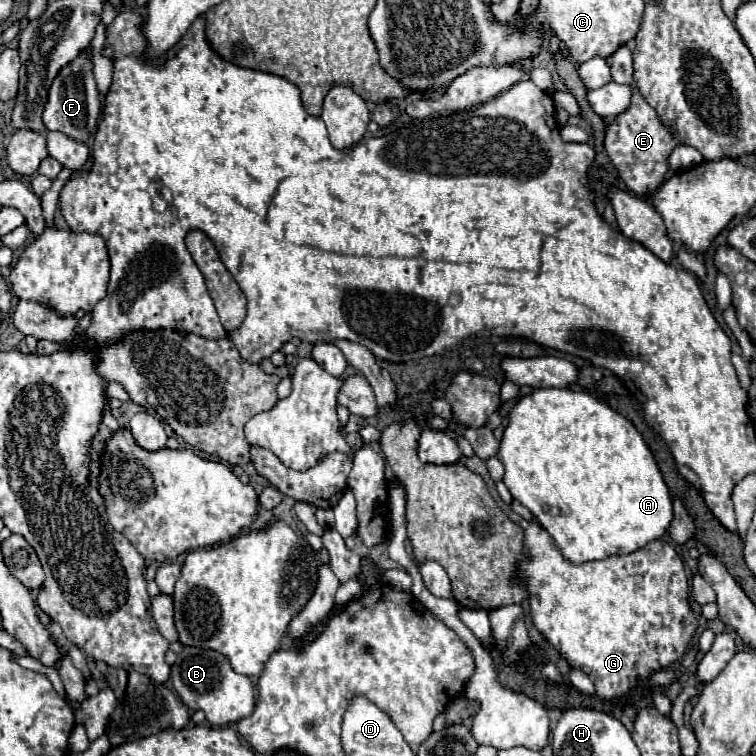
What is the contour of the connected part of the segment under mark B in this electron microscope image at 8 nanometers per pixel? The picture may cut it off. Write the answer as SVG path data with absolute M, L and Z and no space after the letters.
M185 646L177 662L171 666L171 680L183 704L191 710L203 710L209 724L213 726L227 726L239 722L255 708L255 688L251 680L237 674L231 668L229 660L215 650Z

